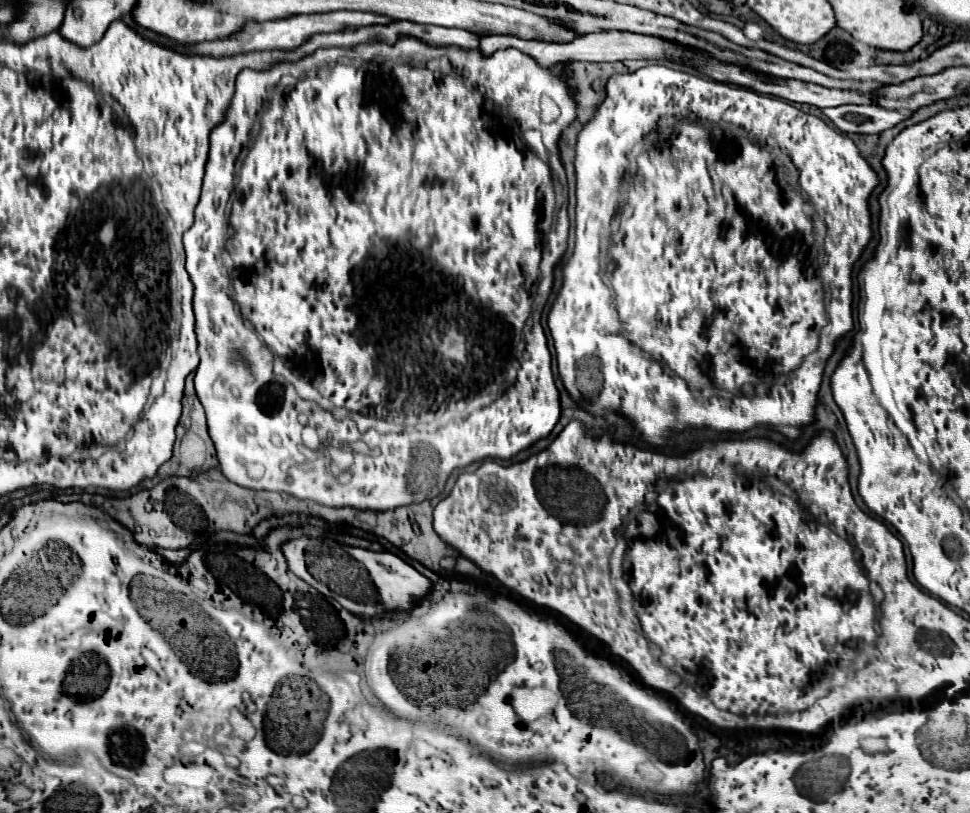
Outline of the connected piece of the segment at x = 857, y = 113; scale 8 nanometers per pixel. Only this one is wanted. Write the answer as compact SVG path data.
M841 105L823 109L823 113L843 133L881 133L909 119L909 111L893 111L879 105Z

